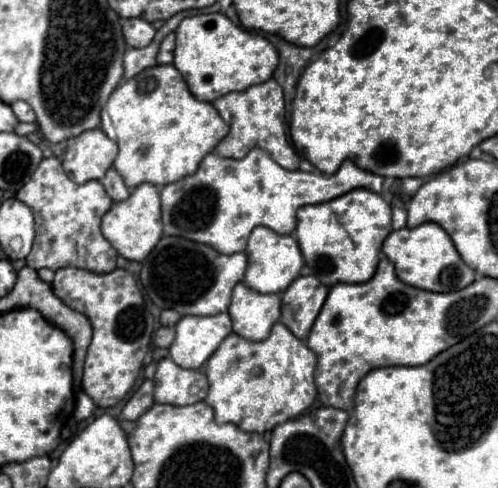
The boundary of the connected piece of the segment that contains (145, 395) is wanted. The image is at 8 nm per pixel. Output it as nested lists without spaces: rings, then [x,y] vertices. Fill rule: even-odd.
[[[145,380],[135,394],[129,398],[129,402],[123,408],[123,418],[125,420],[137,420],[143,412],[147,412],[155,404],[153,400],[153,380]]]

